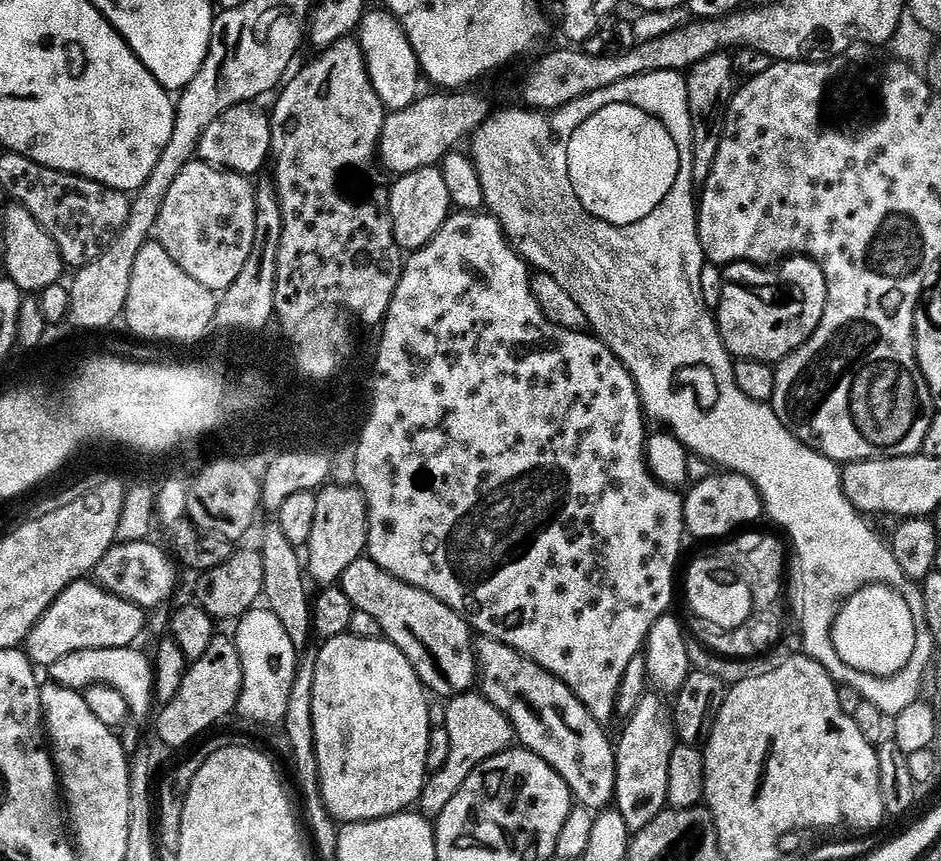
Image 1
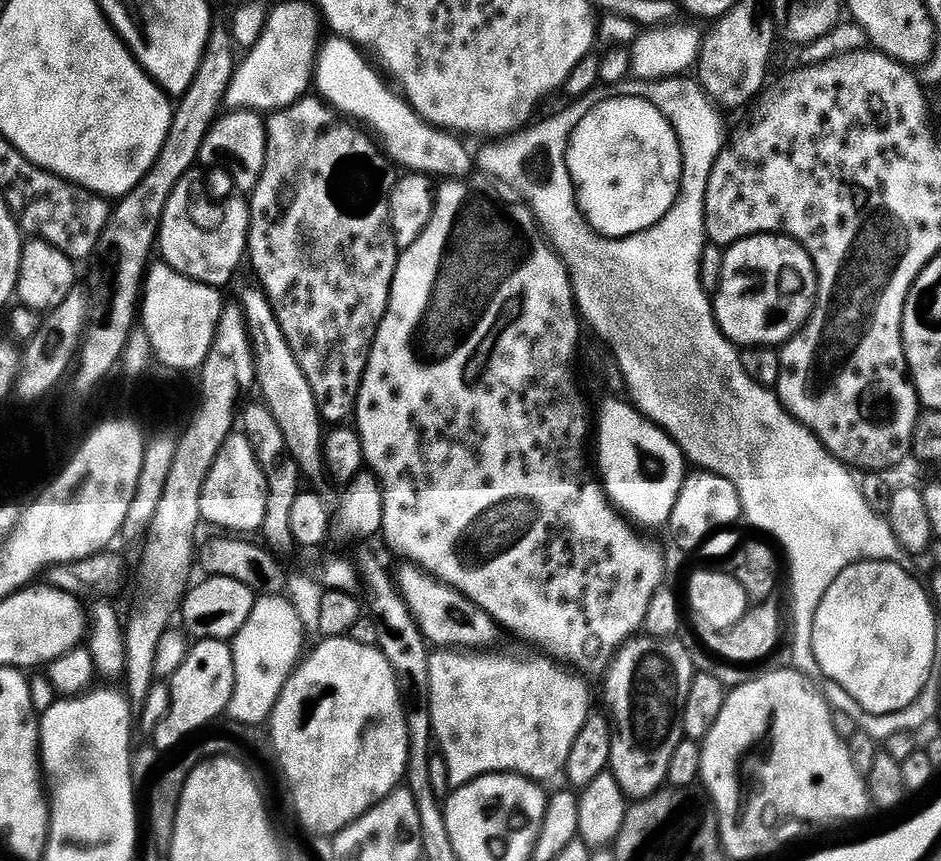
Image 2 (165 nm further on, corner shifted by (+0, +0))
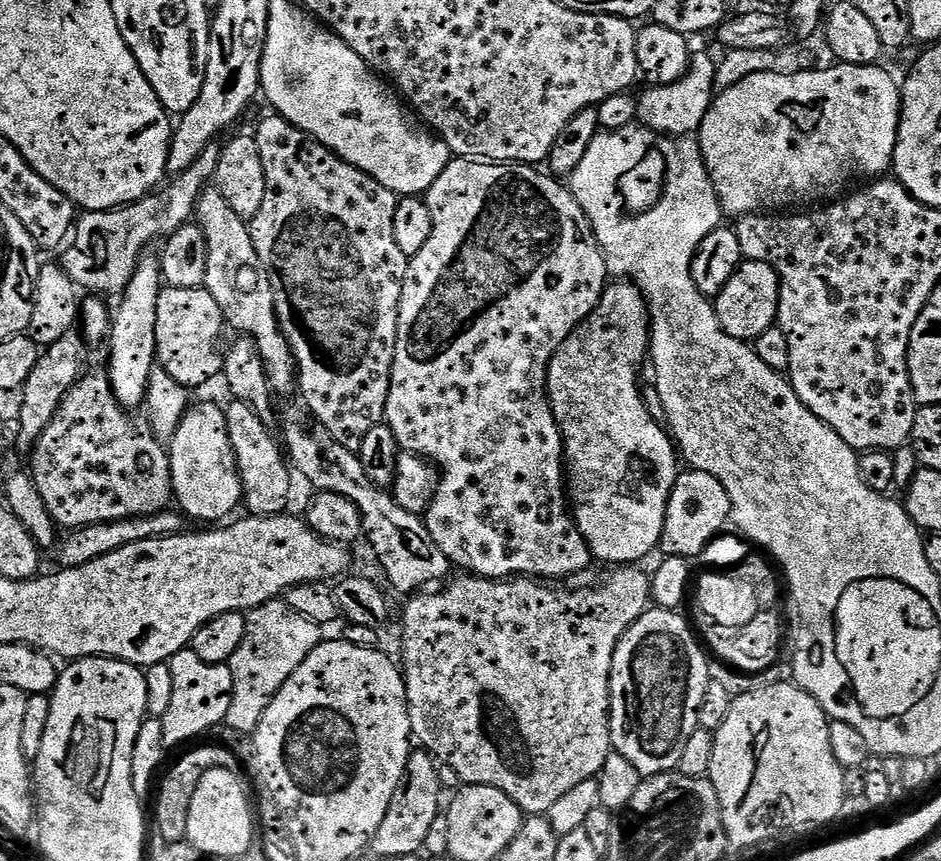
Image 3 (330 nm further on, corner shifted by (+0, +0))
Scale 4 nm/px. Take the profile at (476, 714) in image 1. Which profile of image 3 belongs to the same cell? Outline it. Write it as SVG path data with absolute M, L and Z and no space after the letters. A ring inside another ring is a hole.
M616 566L593 584L584 584L581 588L551 588L548 582L535 578L505 578L486 580L483 576L461 575L461 580L453 584L445 583L441 592L424 590L413 595L404 608L404 633L400 636L400 648L404 651L402 675L408 691L408 713L412 723L413 737L420 740L419 747L431 754L441 765L444 764L465 785L485 784L502 790L517 804L525 814L547 814L554 806L558 795L556 779L563 768L581 760L588 764L592 760L592 772L598 774L606 762L608 753L613 751L608 714L608 679L612 673L612 655L616 642L623 638L627 630L643 612L648 611L652 600L652 582L649 573L639 572L636 566Z

